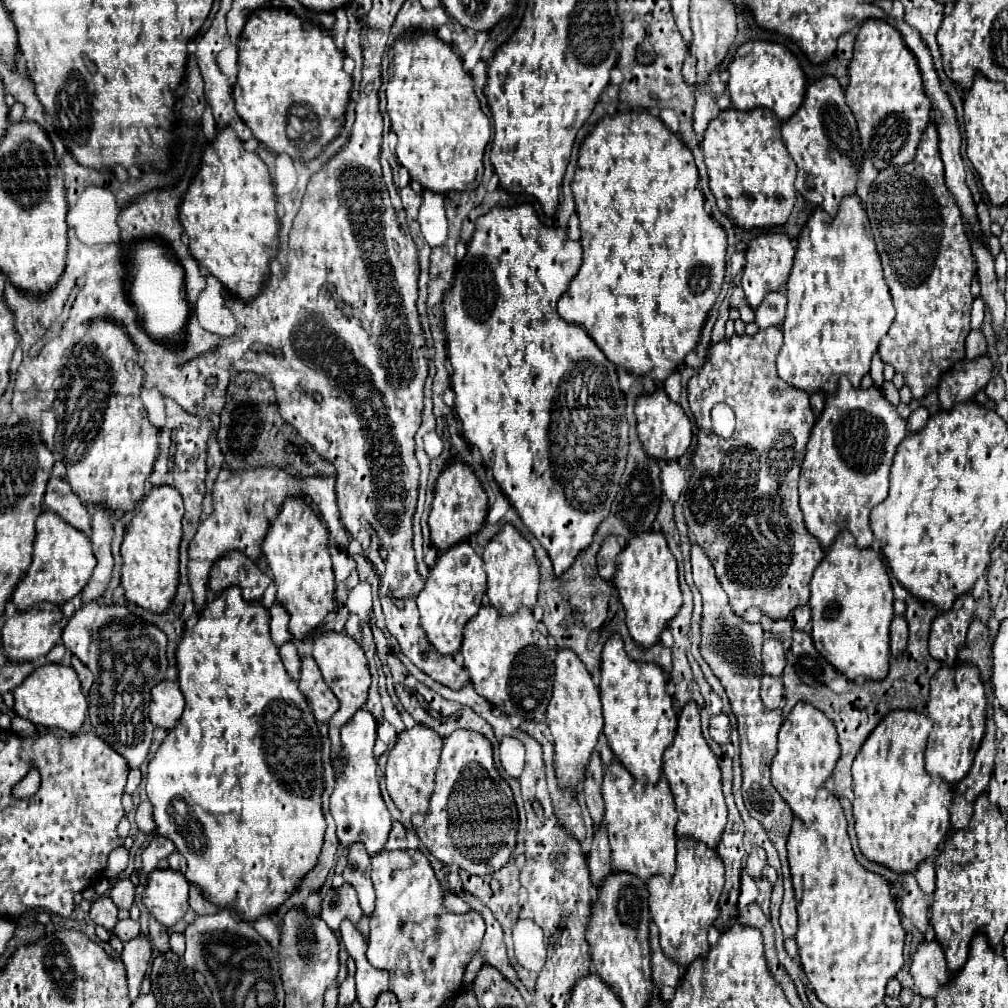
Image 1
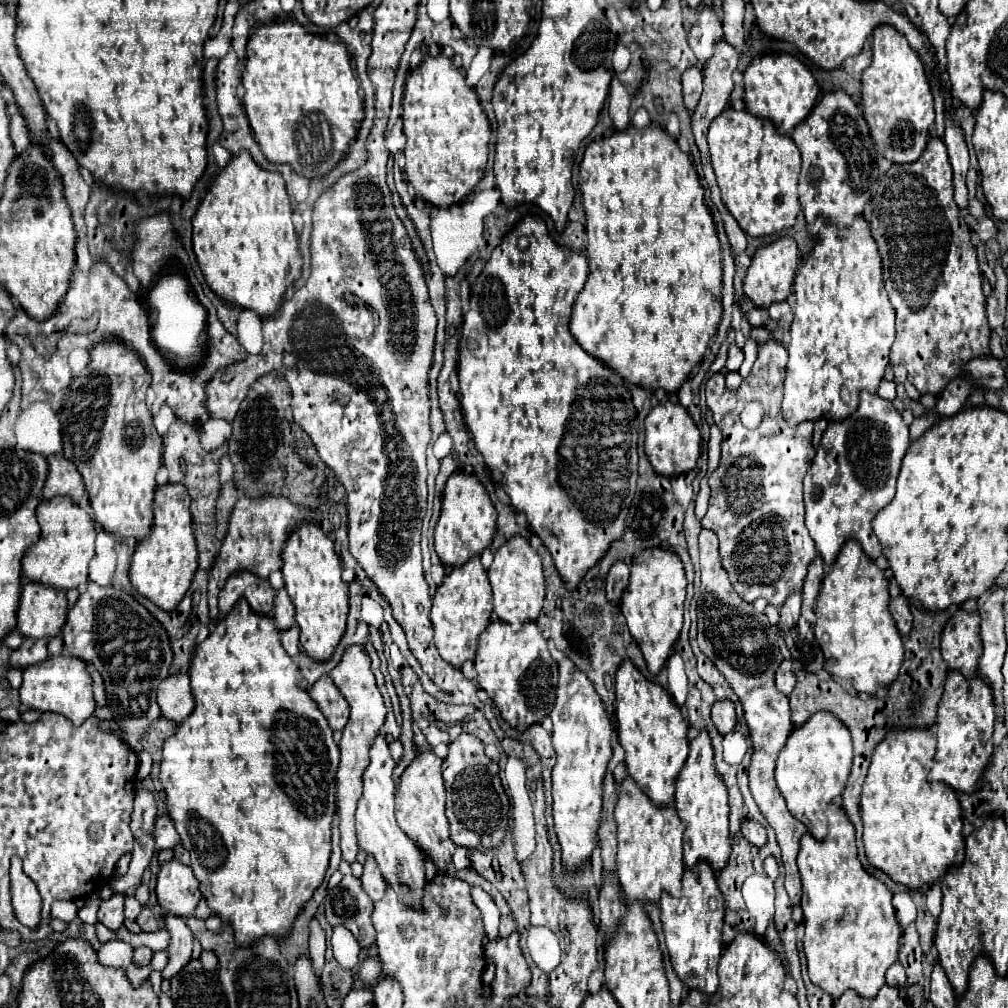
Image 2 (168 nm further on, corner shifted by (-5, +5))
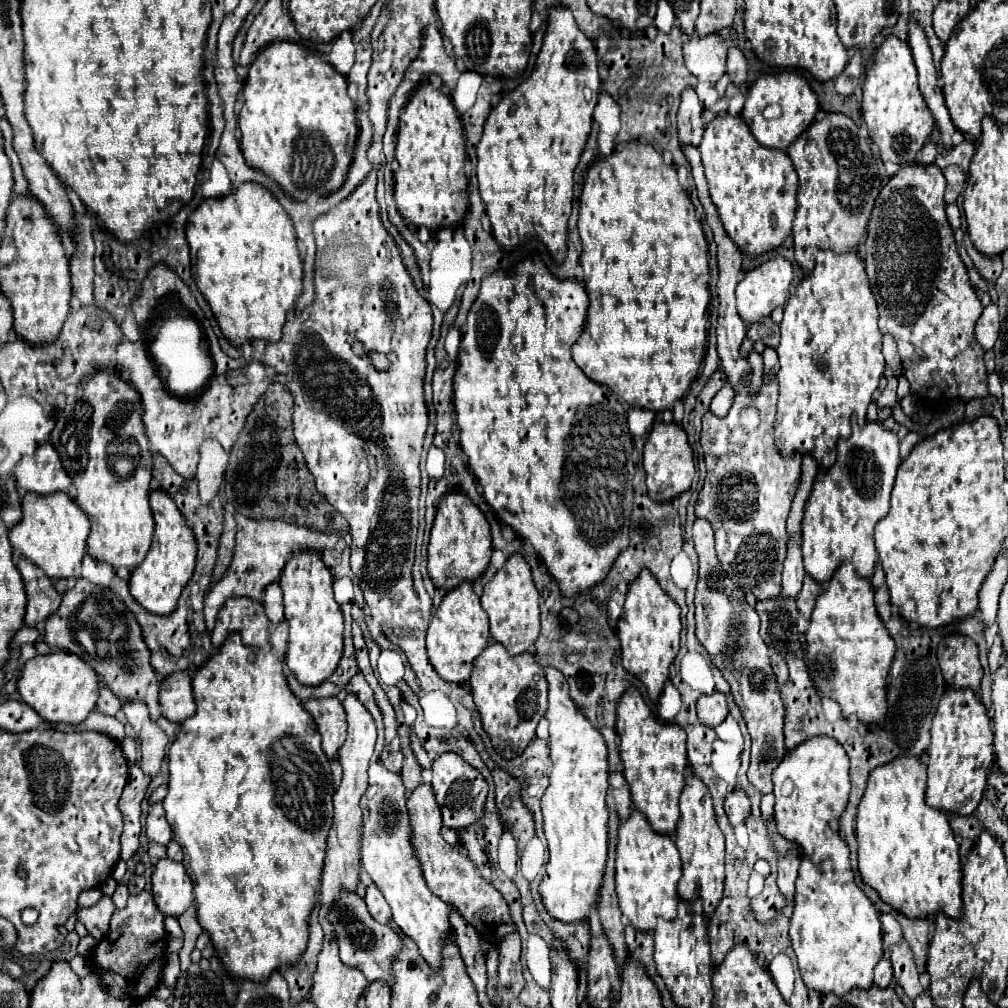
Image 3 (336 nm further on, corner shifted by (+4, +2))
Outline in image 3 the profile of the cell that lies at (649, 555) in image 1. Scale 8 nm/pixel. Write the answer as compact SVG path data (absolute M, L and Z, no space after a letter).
M641 569L639 577L629 585L625 607L617 621L617 637L621 641L621 657L625 669L643 681L653 701L659 699L661 689L669 679L669 665L679 651L679 613L679 605L661 589L655 575L649 569Z

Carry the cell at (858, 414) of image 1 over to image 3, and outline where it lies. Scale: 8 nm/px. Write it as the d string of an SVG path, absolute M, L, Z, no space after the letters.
M851 419L851 427L851 437L841 437L835 445L835 463L829 469L817 469L813 489L803 509L803 565L805 571L817 579L817 583L829 581L837 569L837 563L843 559L853 563L861 577L869 579L873 575L877 561L873 527L889 511L895 471L901 463L899 437L895 431L885 429L881 421L865 421L865 425L859 425Z

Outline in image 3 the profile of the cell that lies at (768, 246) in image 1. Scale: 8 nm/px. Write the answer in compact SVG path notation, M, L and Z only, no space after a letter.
M777 255L763 265L751 269L743 281L737 283L737 311L745 323L755 323L789 299L793 281L791 263Z

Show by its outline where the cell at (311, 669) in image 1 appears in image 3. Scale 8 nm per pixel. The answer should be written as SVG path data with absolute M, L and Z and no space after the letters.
M323 697L323 699L307 699L303 707L313 715L317 729L323 737L323 751L327 757L337 757L341 743L345 741L347 719L337 697Z

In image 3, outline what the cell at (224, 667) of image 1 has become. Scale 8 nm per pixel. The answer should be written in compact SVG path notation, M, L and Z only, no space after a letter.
M233 633L225 639L221 647L217 647L217 653L209 657L205 665L201 665L193 675L193 695L197 711L193 717L185 719L181 723L181 731L177 733L175 741L169 747L169 793L163 801L163 809L167 813L167 821L173 829L173 839L183 849L183 865L187 869L187 875L193 881L195 889L195 903L197 903L197 919L201 927L209 933L211 943L221 957L227 973L235 979L267 979L275 969L285 969L287 965L297 963L301 953L307 945L307 921L309 913L315 905L315 891L319 887L319 877L323 869L325 859L325 839L327 831L333 821L333 793L335 787L331 783L331 769L327 755L321 749L321 735L315 727L315 721L309 717L309 713L303 709L301 701L293 695L289 689L289 683L283 675L283 661L275 657L273 653L267 653L265 649L255 649L251 645L245 645L241 635Z

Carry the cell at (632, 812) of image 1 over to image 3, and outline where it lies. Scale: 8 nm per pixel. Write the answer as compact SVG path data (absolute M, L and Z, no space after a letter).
M631 807L629 819L619 825L617 859L615 859L615 891L621 913L637 929L655 929L655 919L675 919L677 915L677 881L681 877L681 857L673 835L657 833L647 819Z

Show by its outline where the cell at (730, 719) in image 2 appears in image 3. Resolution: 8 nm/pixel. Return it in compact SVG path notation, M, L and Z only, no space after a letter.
M713 693L713 695L703 695L697 701L697 715L699 721L711 729L715 729L717 725L721 725L727 717L727 701L721 693Z

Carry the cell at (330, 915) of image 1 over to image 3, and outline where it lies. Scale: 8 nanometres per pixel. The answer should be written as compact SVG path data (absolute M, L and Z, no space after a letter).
M341 889L337 901L331 905L331 911L329 911L327 919L329 919L329 923L335 929L335 935L337 935L337 941L339 941L339 955L341 955L341 959L347 965L353 965L353 967L361 969L361 973L369 981L383 979L383 981L389 983L389 959L391 959L391 955L397 953L399 937L397 937L397 933L391 927L377 923L369 915L363 897L359 897L357 893Z

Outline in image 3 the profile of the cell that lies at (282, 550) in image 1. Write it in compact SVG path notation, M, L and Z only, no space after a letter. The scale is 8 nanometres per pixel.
M317 551L293 553L281 573L285 619L289 623L289 647L285 661L303 685L319 685L327 679L343 653L343 613L333 599L333 575Z

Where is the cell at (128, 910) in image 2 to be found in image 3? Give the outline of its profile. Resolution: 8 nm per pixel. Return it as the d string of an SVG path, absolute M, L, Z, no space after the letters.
M119 883L117 889L115 889L115 893L113 893L113 903L115 903L115 907L117 907L117 909L123 909L123 907L127 905L127 899L129 899L129 891L127 891L127 887L125 887L123 883Z

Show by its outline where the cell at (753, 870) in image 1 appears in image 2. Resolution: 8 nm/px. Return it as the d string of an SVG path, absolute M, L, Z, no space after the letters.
M748 818L742 820L740 830L742 830L744 838L746 838L750 844L754 844L754 846L758 846L758 848L762 848L762 846L766 844L766 830L764 830L764 826L758 824L756 820L748 820Z

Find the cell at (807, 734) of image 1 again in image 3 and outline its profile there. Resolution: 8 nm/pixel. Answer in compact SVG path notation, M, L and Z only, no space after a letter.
M817 735L791 749L773 771L775 821L779 831L799 843L805 855L819 863L825 855L825 829L831 819L837 819L849 797L849 757L845 749L825 735Z

